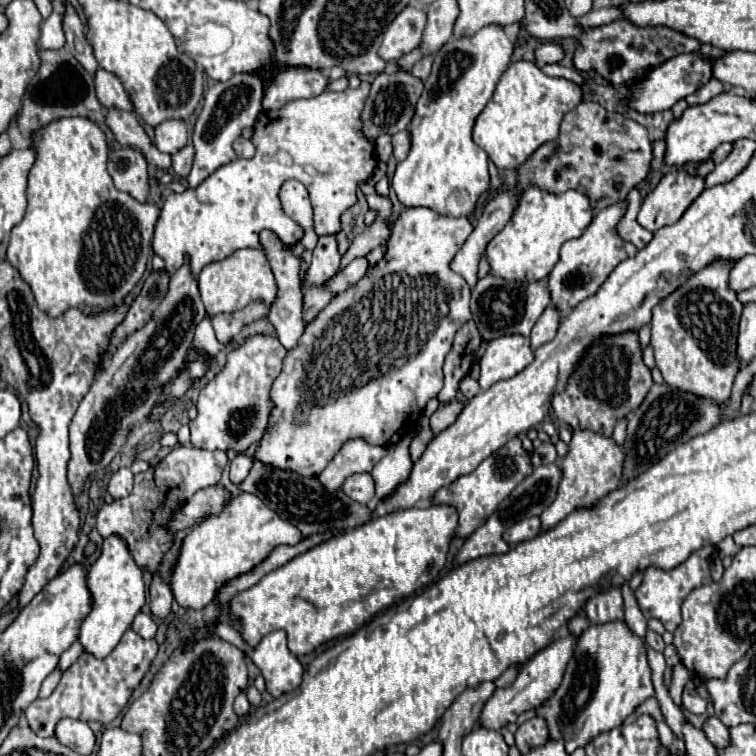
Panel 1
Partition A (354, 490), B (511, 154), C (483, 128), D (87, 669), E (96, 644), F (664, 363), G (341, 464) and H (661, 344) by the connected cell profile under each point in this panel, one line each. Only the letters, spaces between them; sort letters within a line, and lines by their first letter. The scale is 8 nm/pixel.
A
B C
D
E
F H
G

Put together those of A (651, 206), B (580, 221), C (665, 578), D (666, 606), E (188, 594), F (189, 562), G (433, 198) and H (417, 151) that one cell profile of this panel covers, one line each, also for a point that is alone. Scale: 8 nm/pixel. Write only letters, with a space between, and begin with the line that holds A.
A
B
C D
E F
G H

